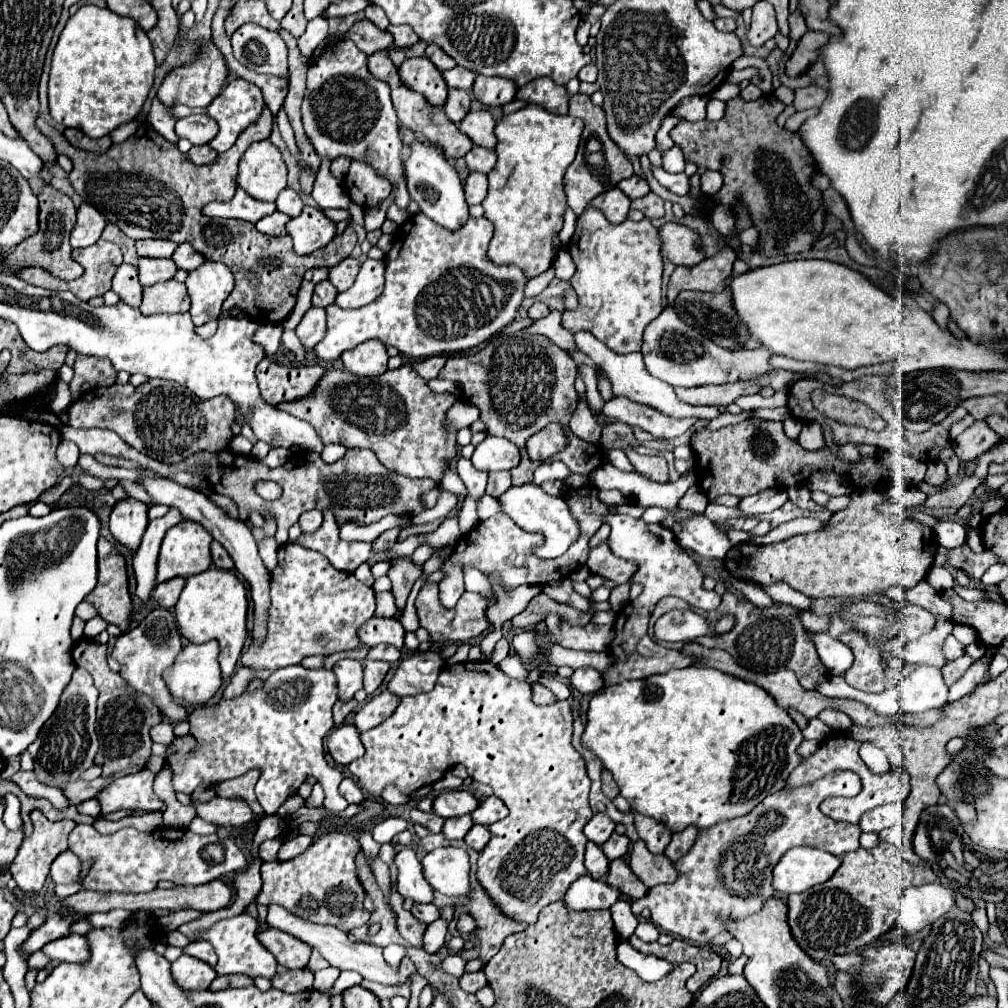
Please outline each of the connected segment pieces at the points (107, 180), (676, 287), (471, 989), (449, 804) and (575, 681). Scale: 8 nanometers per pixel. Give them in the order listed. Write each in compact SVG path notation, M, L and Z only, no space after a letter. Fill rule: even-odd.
M264 105L264 111L260 113L260 119L256 123L252 123L252 127L242 131L232 149L228 149L226 153L220 153L216 163L202 165L202 167L194 165L184 153L178 151L176 143L168 143L148 123L142 123L132 137L128 137L120 145L112 145L102 155L86 153L86 151L80 151L80 149L72 147L60 135L60 131L56 131L44 119L38 119L36 125L42 131L42 135L46 135L54 143L58 153L64 153L64 155L68 155L72 159L74 166L70 172L70 183L76 189L76 193L86 203L96 207L106 217L108 223L118 225L124 231L124 235L128 235L130 239L170 239L170 241L174 241L178 245L186 241L200 255L206 255L206 261L220 261L220 263L224 263L232 271L234 281L236 281L234 293L230 293L228 299L224 301L224 307L222 307L224 311L230 311L234 305L238 305L242 309L242 313L246 313L256 323L282 323L292 313L292 309L296 305L304 273L308 269L314 269L314 267L334 267L336 263L344 261L352 253L352 249L356 245L356 231L352 227L348 227L342 235L336 235L334 241L330 241L326 247L322 247L322 249L302 257L302 255L294 253L292 241L288 241L288 235L284 235L284 237L270 237L270 235L262 235L260 231L256 231L254 223L248 223L248 221L208 219L208 217L202 215L202 207L206 203L210 203L210 201L228 201L228 199L234 197L234 193L236 193L236 171L238 171L240 157L244 155L244 151L254 141L264 141L264 139L270 137L272 113L270 113L270 109L266 105Z
M722 249L716 257L702 261L696 267L676 267L668 281L667 300L673 306L680 291L708 291L716 293L732 273L736 253Z
M483 969L474 973L465 973L459 979L460 987L467 993L475 994L482 987L486 986L488 981L484 975Z
M444 791L434 799L432 811L444 819L466 815L464 811L474 811L478 807L478 799L470 791Z
M580 667L580 669L576 669L574 675L570 677L570 683L580 693L596 693L596 691L600 691L604 687L602 673L592 669L592 667Z

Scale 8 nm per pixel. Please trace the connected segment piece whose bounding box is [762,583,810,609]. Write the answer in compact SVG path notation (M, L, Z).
M774 583L769 586L762 586L762 588L776 602L790 603L794 607L802 607L802 609L808 607L810 609L810 599L786 583Z

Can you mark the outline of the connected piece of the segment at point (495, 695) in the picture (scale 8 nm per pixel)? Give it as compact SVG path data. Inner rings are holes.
M466 661L444 667L430 693L404 697L384 723L362 733L366 755L352 761L348 771L372 797L380 797L382 789L390 783L410 797L422 785L442 779L442 775L458 763L468 769L474 781L490 785L494 795L510 809L510 815L488 827L492 837L480 851L476 879L500 913L518 923L532 925L546 905L562 901L570 883L586 875L584 847L588 839L582 829L594 813L588 803L590 779L586 775L586 763L572 747L572 731L572 709L568 701L534 705L528 683L510 679L488 661Z

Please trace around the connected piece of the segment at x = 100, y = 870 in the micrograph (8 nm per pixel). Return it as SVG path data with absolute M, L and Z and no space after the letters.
M76 825L70 833L70 851L74 851L80 861L94 859L94 865L84 879L84 889L92 891L146 893L156 889L156 883L162 879L174 881L176 885L204 885L248 865L234 839L196 835L190 831L190 841L182 841L184 833L186 831L182 829L162 829L154 833L120 829L112 835L100 835L94 833L92 825Z

